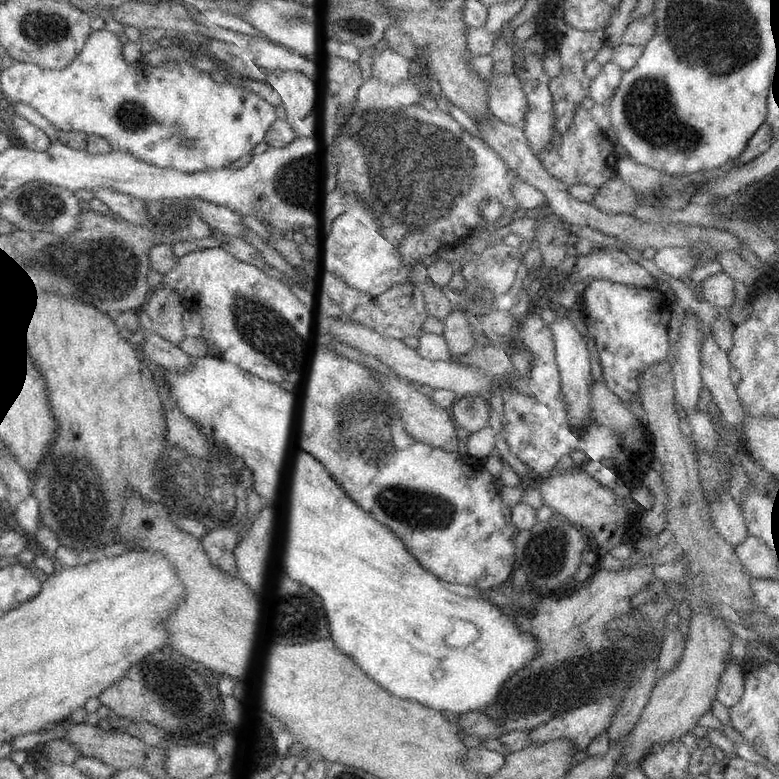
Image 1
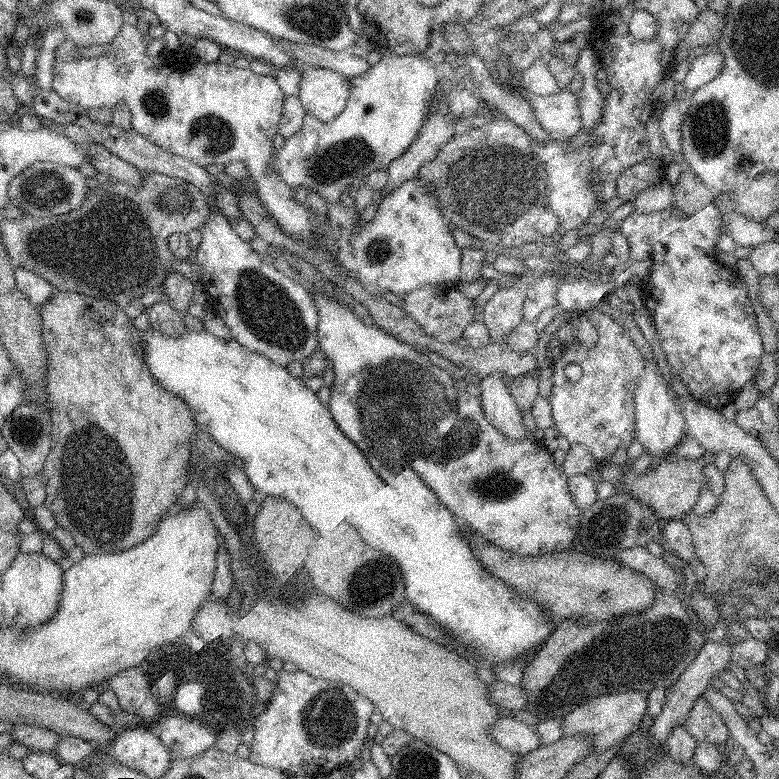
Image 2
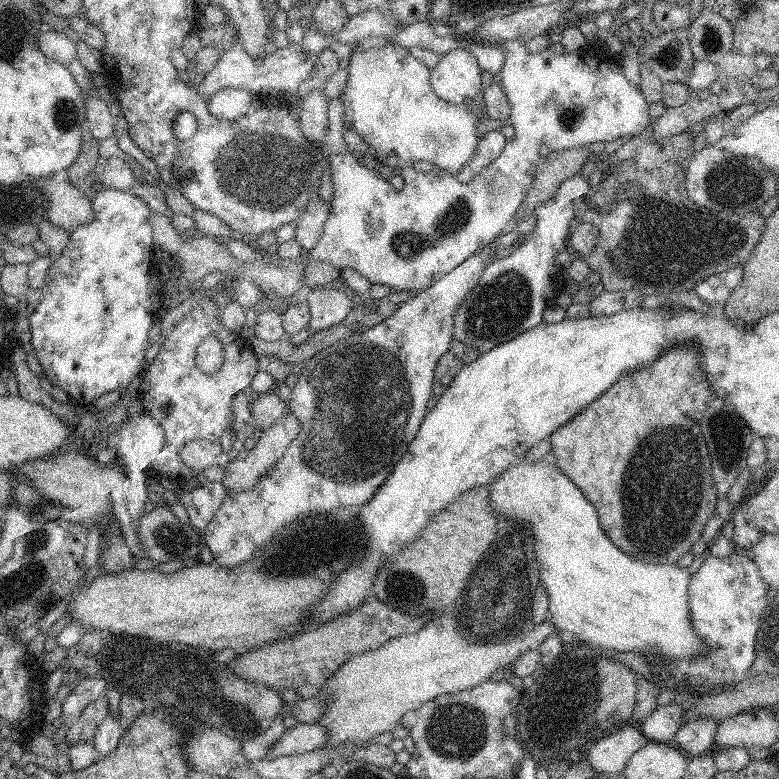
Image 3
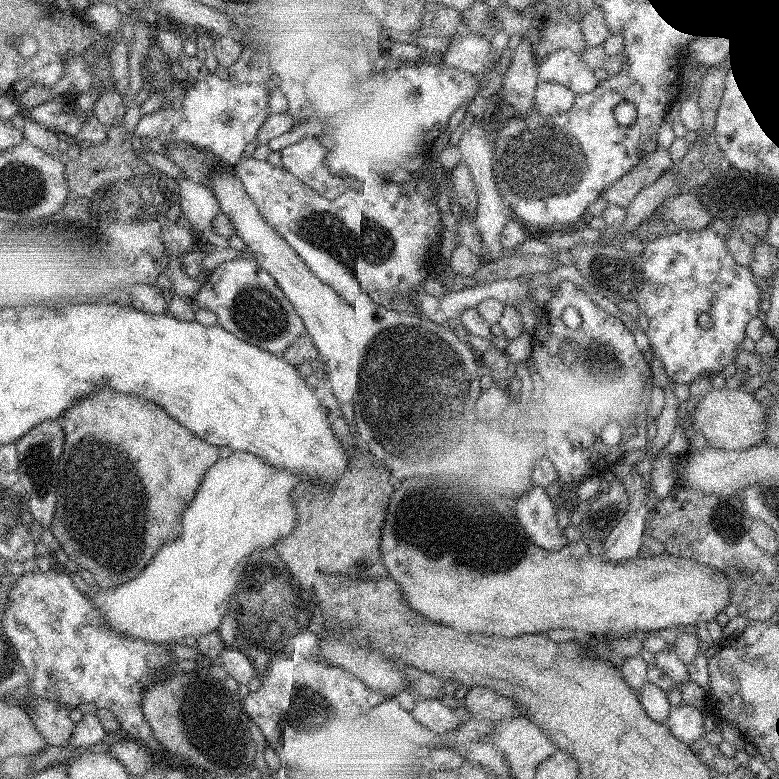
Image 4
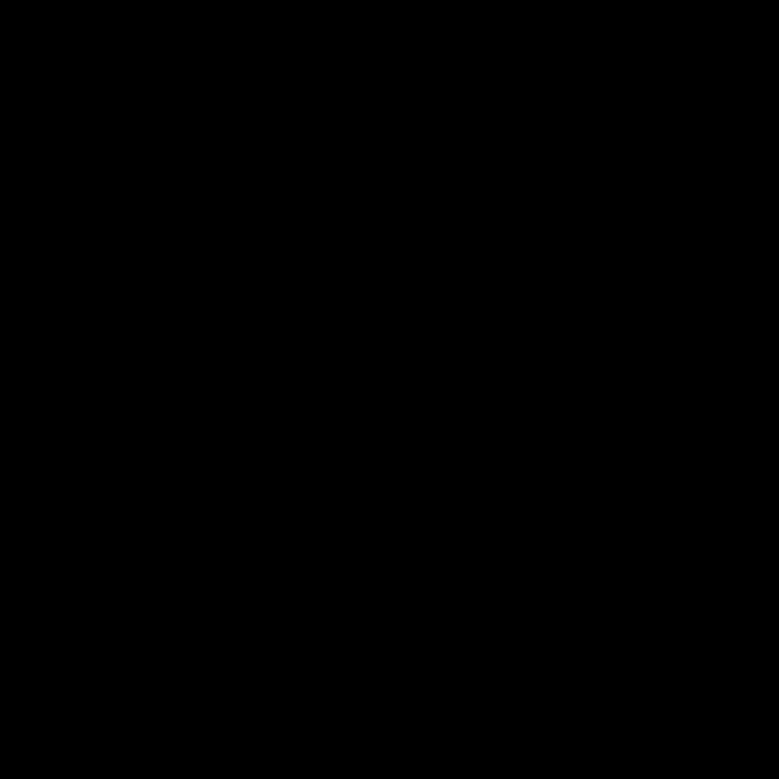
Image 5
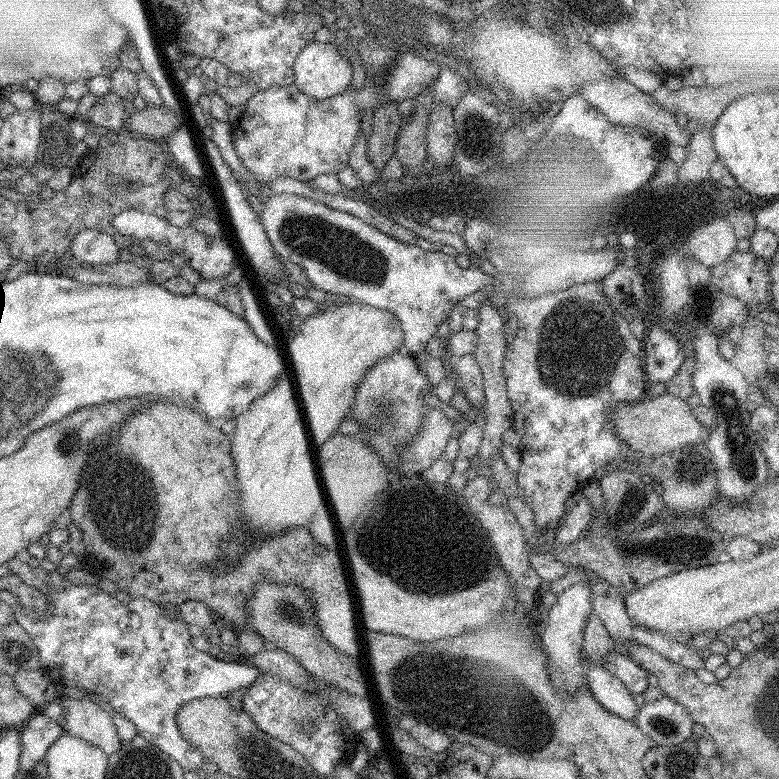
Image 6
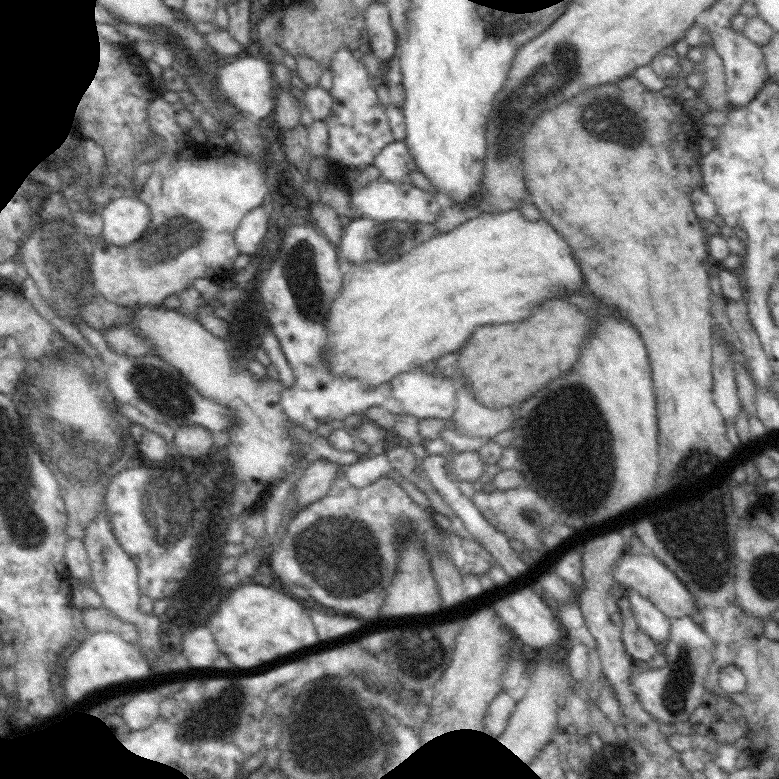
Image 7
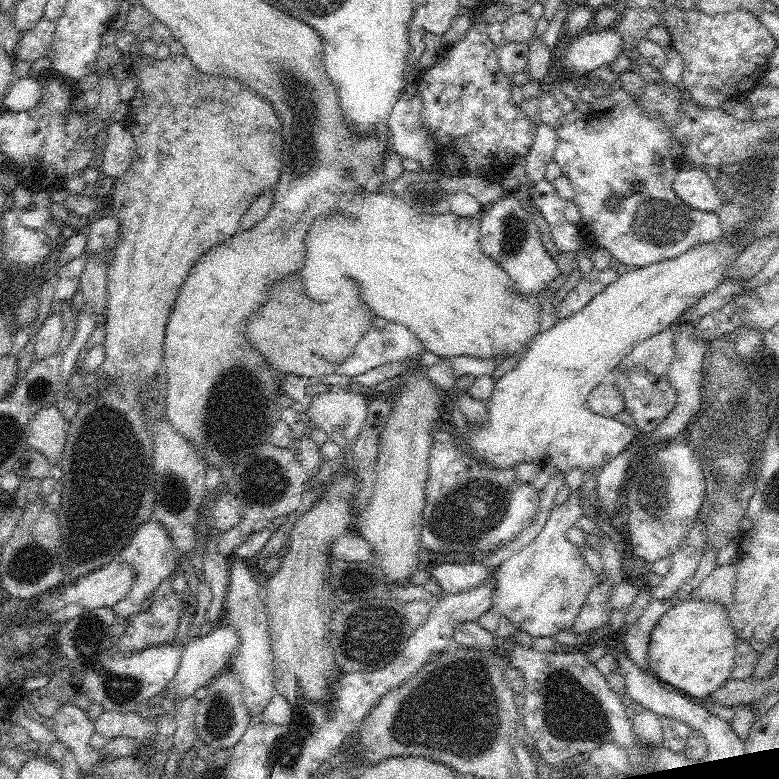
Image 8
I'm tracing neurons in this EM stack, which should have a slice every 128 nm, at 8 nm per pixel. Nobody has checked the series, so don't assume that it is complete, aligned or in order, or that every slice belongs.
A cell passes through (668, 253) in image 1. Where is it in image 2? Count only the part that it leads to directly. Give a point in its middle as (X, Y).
(767, 259)

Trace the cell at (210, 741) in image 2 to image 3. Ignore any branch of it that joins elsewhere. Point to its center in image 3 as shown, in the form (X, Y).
(610, 754)

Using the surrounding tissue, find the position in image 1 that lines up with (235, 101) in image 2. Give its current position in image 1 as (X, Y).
(212, 113)

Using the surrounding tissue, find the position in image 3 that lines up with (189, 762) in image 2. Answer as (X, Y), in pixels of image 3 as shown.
(591, 777)

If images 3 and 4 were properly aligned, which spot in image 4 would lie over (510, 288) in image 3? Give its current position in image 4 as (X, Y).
(258, 295)

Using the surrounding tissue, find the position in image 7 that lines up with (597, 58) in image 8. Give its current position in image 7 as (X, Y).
(225, 89)

